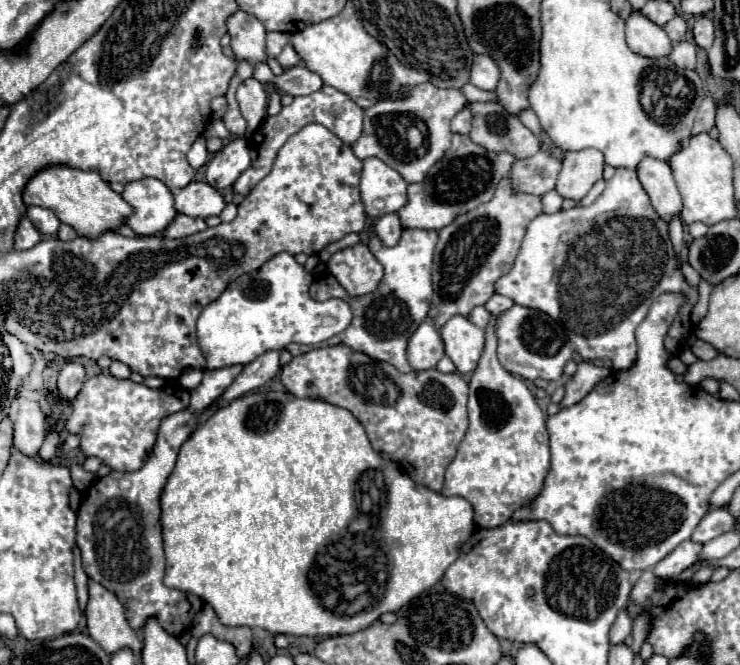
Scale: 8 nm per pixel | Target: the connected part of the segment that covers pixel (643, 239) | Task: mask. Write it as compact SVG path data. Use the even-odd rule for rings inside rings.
M618 168L610 182L608 190L586 208L540 214L532 220L522 248L528 248L528 252L544 252L544 244L560 244L560 256L556 256L560 324L584 360L610 358L614 370L626 370L636 360L634 330L646 318L650 304L664 292L682 294L686 300L666 336L668 352L678 352L680 340L692 332L690 310L698 300L698 290L690 286L676 268L668 224L656 216L636 172ZM610 182L614 182L612 188Z

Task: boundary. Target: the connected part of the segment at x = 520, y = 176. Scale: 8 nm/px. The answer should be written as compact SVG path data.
M538 150L530 158L516 160L508 174L512 180L512 190L542 196L554 188L560 168L562 162L554 160L544 150Z

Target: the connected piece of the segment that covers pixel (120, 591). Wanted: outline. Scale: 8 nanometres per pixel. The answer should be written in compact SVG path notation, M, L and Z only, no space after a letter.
M228 366L220 370L204 370L204 380L190 398L190 408L176 412L162 420L158 440L146 464L138 472L110 472L98 478L82 498L78 508L78 548L82 552L82 566L90 580L102 584L118 596L126 610L126 618L134 630L142 630L148 618L156 618L158 624L172 636L184 634L190 628L194 616L204 606L198 596L186 594L164 586L164 550L160 530L160 492L174 468L180 444L192 434L202 412L234 382L242 366Z

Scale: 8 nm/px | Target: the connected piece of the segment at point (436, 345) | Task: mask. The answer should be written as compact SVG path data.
M422 322L408 338L406 354L414 370L436 368L438 360L444 356L444 342L440 340L440 332L430 322Z

